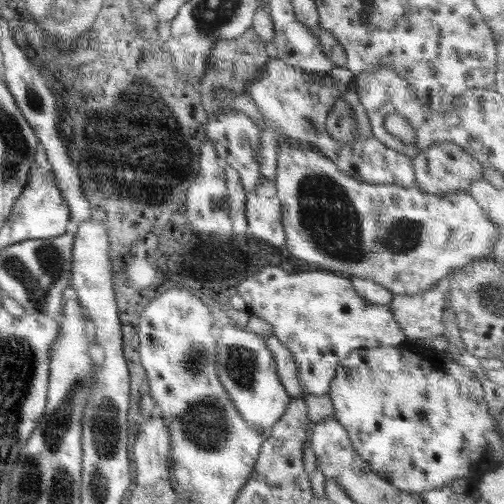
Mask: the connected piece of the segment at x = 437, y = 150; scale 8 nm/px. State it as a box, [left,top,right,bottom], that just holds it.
[412,142,485,195]

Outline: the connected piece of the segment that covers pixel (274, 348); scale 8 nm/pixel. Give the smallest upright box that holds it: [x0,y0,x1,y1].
[265,337,306,398]

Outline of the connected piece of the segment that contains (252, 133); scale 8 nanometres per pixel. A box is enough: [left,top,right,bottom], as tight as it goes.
[205,110,262,193]

